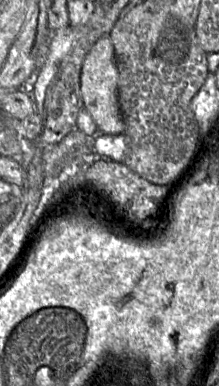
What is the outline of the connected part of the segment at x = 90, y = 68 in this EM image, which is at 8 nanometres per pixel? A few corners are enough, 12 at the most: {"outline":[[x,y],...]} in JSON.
{"outline":[[109,37],[85,56],[80,76],[84,108],[76,127],[124,132],[118,69]]}

